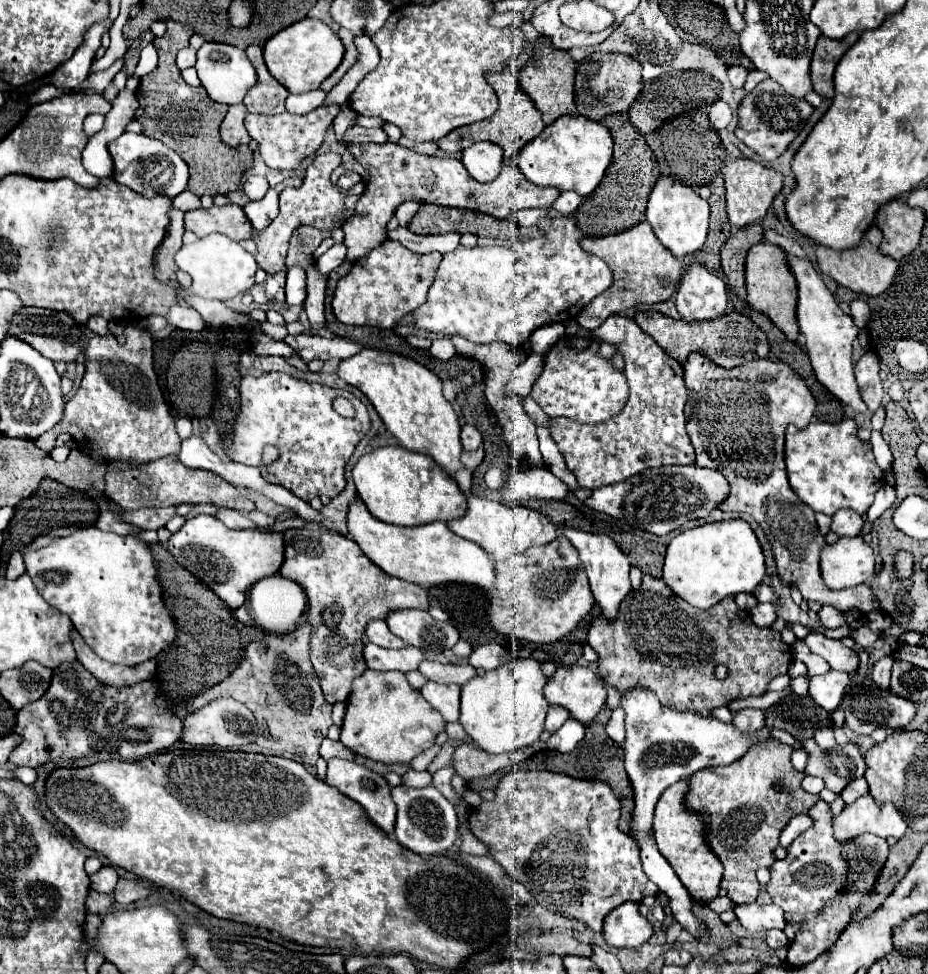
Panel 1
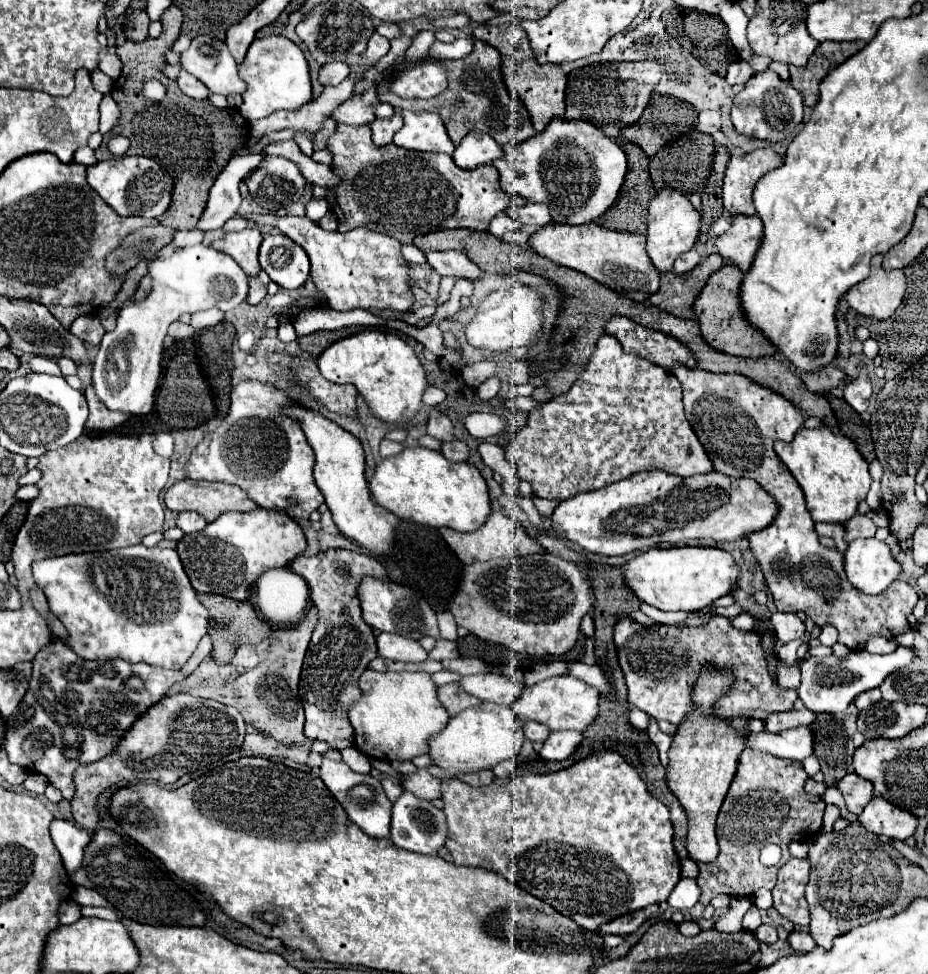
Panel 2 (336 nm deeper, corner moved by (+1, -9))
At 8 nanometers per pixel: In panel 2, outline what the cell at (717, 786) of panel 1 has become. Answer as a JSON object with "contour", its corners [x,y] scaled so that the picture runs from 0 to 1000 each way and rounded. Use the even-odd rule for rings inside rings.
{"contour":[[[815,770],[800,772],[795,793],[774,836],[772,858],[776,877],[765,887],[752,887],[750,906],[756,914],[756,928],[763,928],[772,918],[806,922],[817,912],[832,914],[836,910],[838,889],[845,889],[851,881],[849,867],[856,862],[866,864],[873,856],[886,850],[890,825],[886,819],[866,813],[869,801],[871,795],[866,793],[864,782],[834,778],[832,774],[817,774]],[[830,864],[843,871],[843,883],[836,889],[821,889],[817,879]]]}

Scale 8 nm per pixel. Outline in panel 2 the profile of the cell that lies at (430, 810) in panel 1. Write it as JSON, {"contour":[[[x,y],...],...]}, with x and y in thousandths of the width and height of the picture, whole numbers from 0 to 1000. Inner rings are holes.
{"contour":[[[435,813],[422,828],[422,848],[420,848],[420,860],[422,864],[440,875],[450,877],[468,877],[478,869],[478,862],[483,858],[481,850],[481,838],[476,832],[468,830],[461,821],[450,821],[446,815]]]}

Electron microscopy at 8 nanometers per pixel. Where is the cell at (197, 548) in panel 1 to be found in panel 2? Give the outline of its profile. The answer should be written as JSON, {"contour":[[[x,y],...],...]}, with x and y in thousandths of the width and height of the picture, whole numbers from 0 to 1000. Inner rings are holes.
{"contour":[[[276,522],[269,526],[241,526],[213,548],[198,550],[192,556],[192,571],[211,608],[267,616],[282,587],[310,581],[330,561],[325,542],[308,526]]]}

